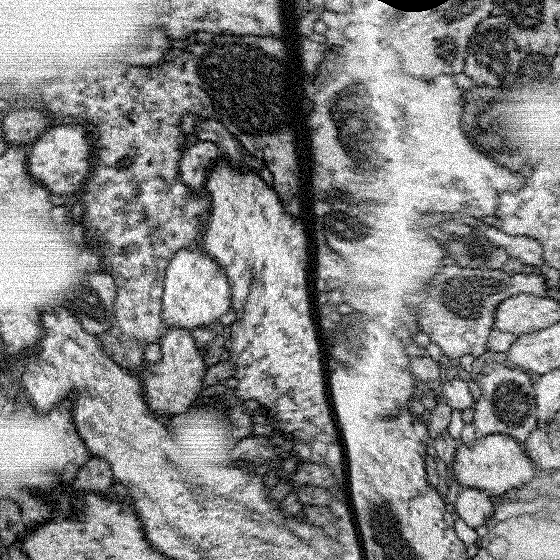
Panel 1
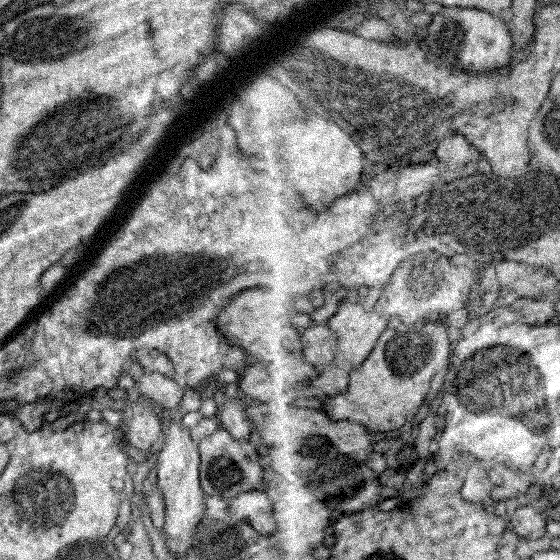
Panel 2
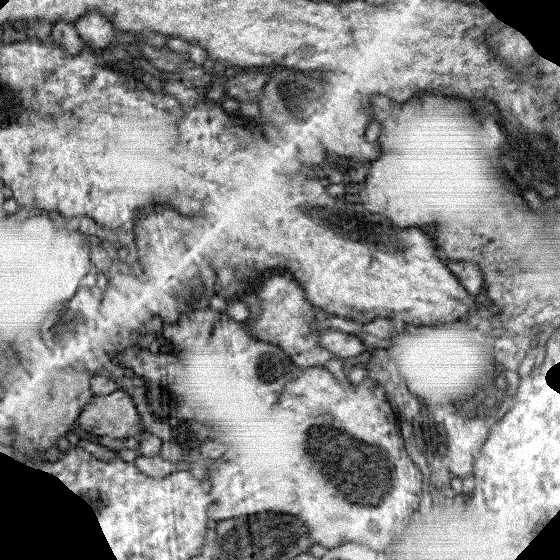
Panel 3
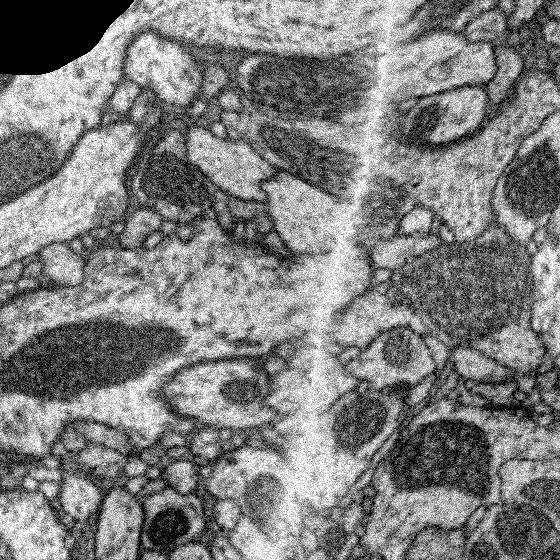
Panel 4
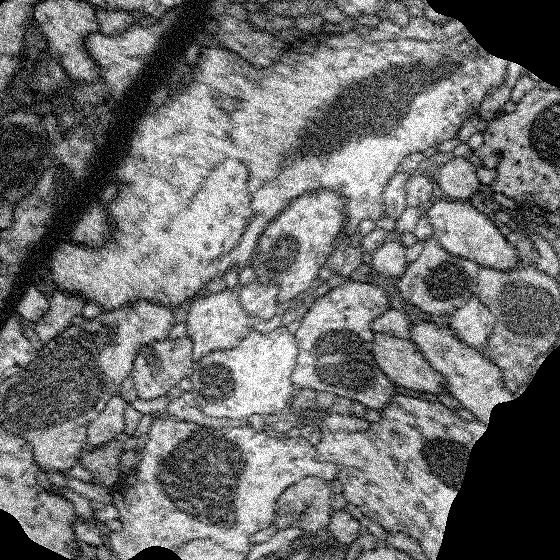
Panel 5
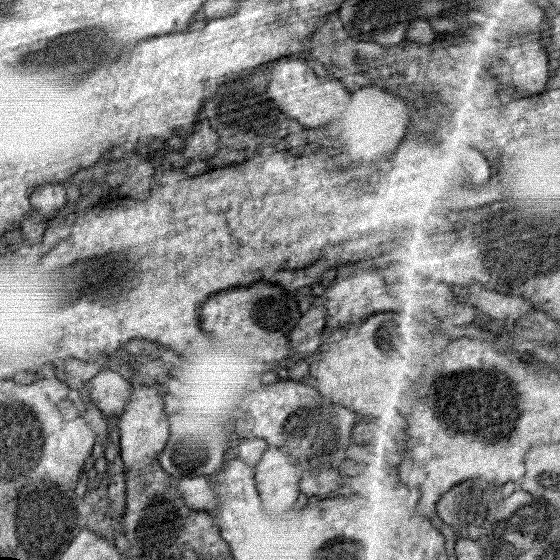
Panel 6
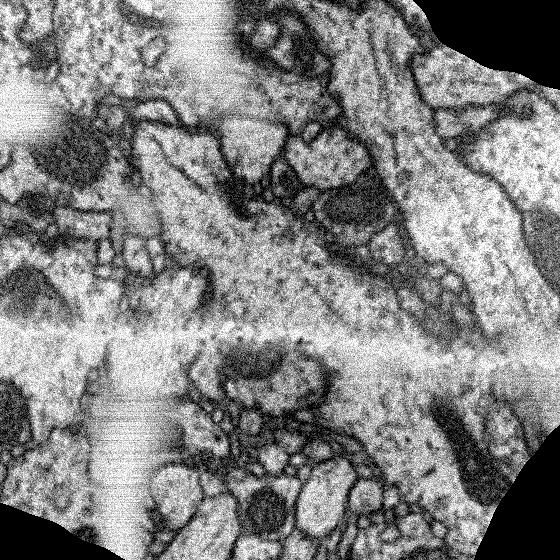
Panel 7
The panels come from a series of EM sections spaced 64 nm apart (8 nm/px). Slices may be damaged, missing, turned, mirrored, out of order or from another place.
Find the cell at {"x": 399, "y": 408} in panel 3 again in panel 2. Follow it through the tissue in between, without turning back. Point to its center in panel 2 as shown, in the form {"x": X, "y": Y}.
{"x": 532, "y": 283}

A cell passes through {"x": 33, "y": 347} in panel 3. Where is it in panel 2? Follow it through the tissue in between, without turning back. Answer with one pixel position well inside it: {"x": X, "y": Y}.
{"x": 254, "y": 506}

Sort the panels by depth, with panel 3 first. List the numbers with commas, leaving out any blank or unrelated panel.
3, 7, 1, 6, 5, 4, 2

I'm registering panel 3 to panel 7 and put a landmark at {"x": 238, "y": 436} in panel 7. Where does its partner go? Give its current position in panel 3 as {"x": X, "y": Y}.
{"x": 128, "y": 336}

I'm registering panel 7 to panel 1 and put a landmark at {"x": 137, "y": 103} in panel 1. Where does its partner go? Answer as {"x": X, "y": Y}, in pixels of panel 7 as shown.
{"x": 93, "y": 58}

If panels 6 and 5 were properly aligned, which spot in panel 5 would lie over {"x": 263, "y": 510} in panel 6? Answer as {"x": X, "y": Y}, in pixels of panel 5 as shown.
{"x": 443, "y": 376}

